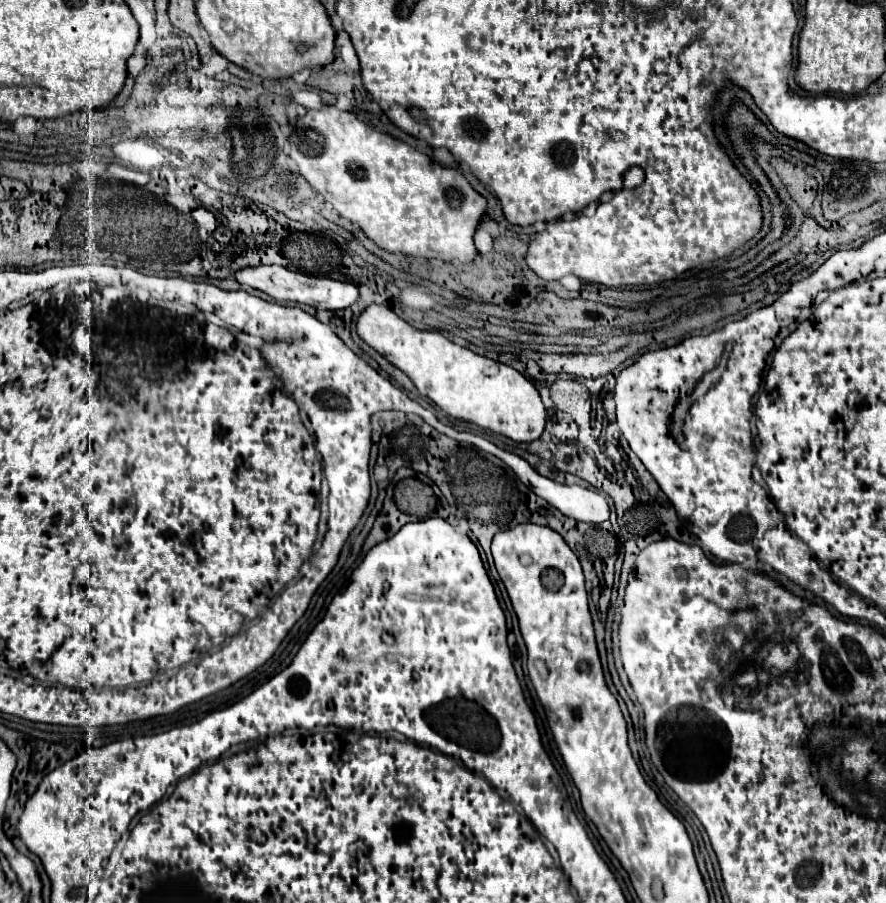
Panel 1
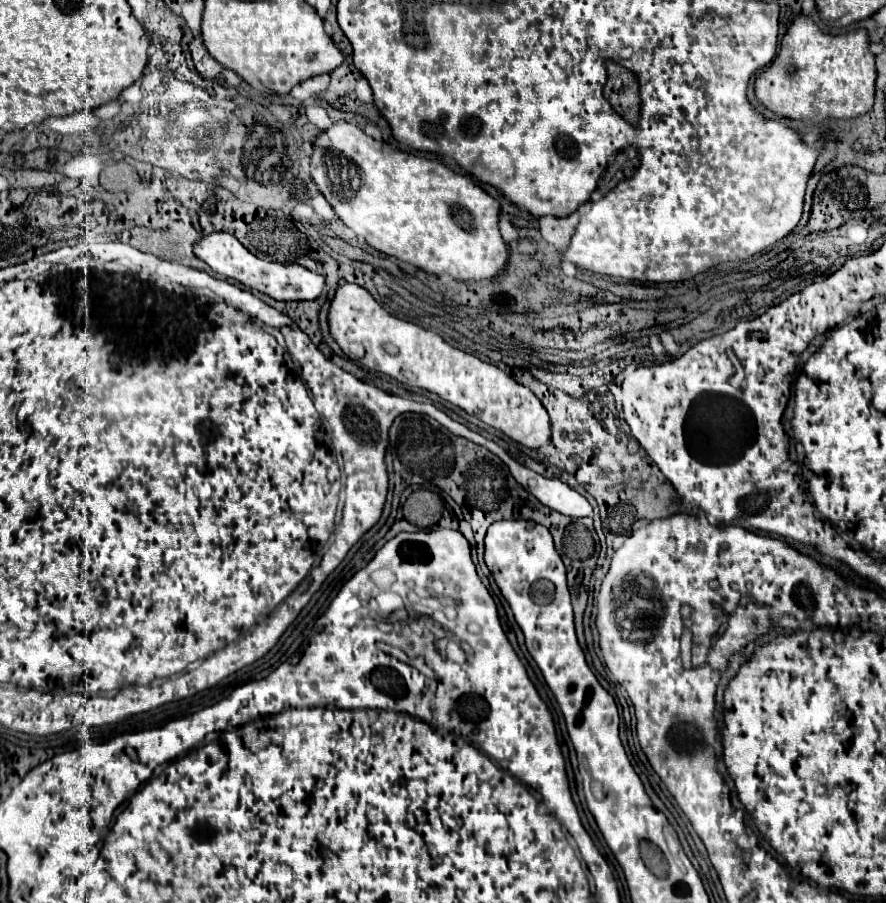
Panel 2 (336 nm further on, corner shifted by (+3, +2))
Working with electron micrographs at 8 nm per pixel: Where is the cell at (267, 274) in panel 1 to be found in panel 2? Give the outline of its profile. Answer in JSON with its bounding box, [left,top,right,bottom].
[194,233,324,301]

